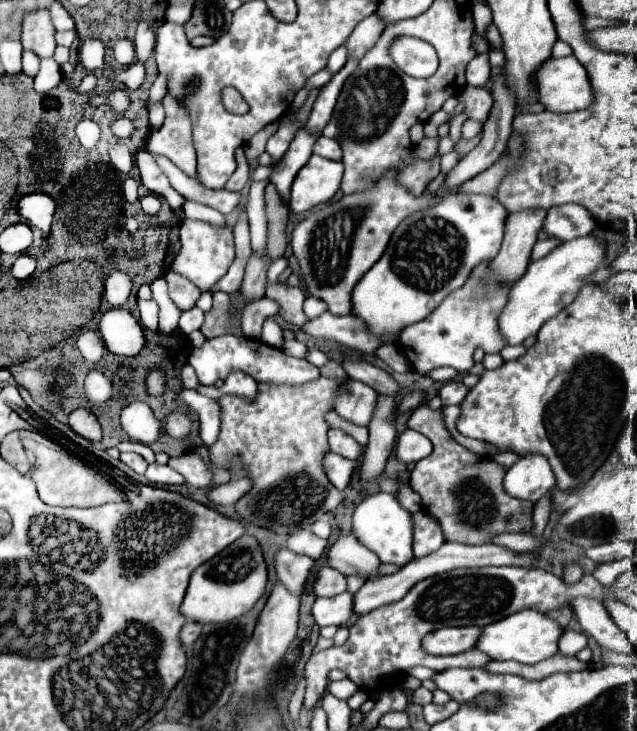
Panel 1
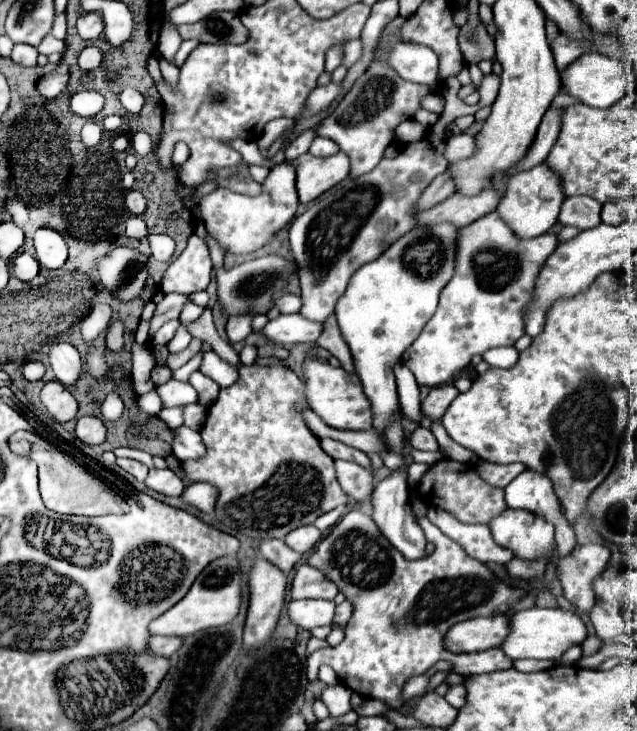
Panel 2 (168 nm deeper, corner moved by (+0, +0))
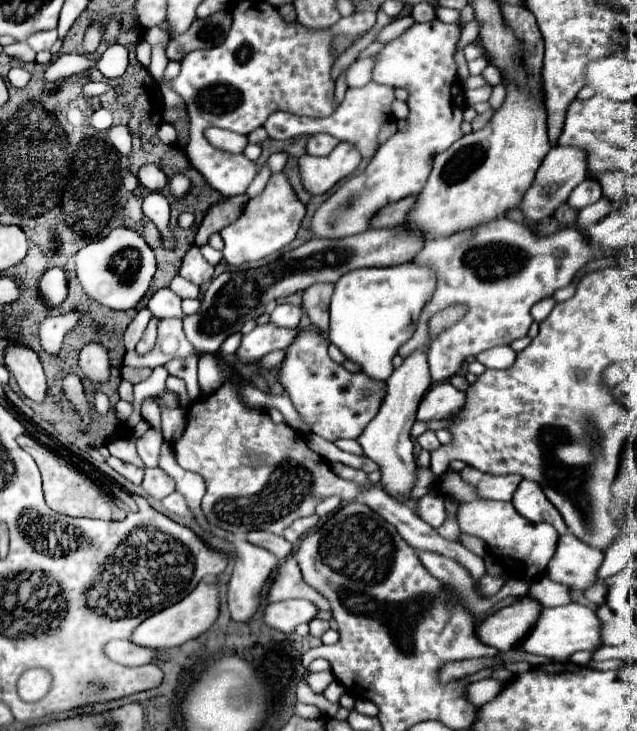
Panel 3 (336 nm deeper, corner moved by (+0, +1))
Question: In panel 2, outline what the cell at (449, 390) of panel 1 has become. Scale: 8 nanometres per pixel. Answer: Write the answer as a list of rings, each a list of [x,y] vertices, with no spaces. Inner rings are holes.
[[[444,383],[444,385],[434,387],[434,389],[428,393],[428,397],[422,401],[422,405],[420,405],[422,415],[428,417],[430,421],[440,419],[456,397],[458,397],[458,389],[456,389],[452,383]]]

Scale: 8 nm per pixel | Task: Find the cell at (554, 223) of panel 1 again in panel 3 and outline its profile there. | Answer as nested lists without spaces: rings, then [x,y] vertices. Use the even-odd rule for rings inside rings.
[[[586,178],[582,184],[578,184],[578,186],[572,190],[572,194],[570,194],[570,198],[568,198],[568,206],[578,212],[578,210],[582,210],[582,208],[598,202],[600,198],[602,198],[602,188],[600,188],[600,184],[598,184],[596,180]]]

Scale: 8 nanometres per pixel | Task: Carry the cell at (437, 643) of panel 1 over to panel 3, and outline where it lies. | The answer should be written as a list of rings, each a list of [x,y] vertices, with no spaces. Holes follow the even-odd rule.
[[[526,596],[518,602],[514,602],[512,606],[506,606],[490,616],[486,616],[482,622],[476,624],[474,634],[482,644],[500,644],[494,646],[500,652],[510,650],[514,646],[520,644],[520,640],[524,638],[524,634],[528,632],[528,626],[532,626],[532,622],[536,622],[536,614],[540,612],[540,604]]]

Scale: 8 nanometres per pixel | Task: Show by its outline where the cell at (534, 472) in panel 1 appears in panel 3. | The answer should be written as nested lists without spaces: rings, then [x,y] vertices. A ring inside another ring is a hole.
[[[522,480],[520,486],[516,488],[516,494],[512,496],[512,504],[530,522],[534,522],[534,524],[538,524],[538,522],[550,522],[558,530],[558,534],[566,534],[568,528],[566,528],[560,512],[544,496],[544,492],[542,492],[542,488],[540,488],[538,482]]]

